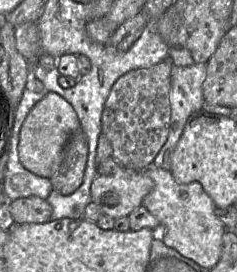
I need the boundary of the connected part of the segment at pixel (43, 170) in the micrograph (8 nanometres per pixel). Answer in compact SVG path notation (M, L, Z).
M49 92L33 106L23 122L18 146L20 163L33 174L50 179L59 170L69 138L79 129L80 121L70 103Z

